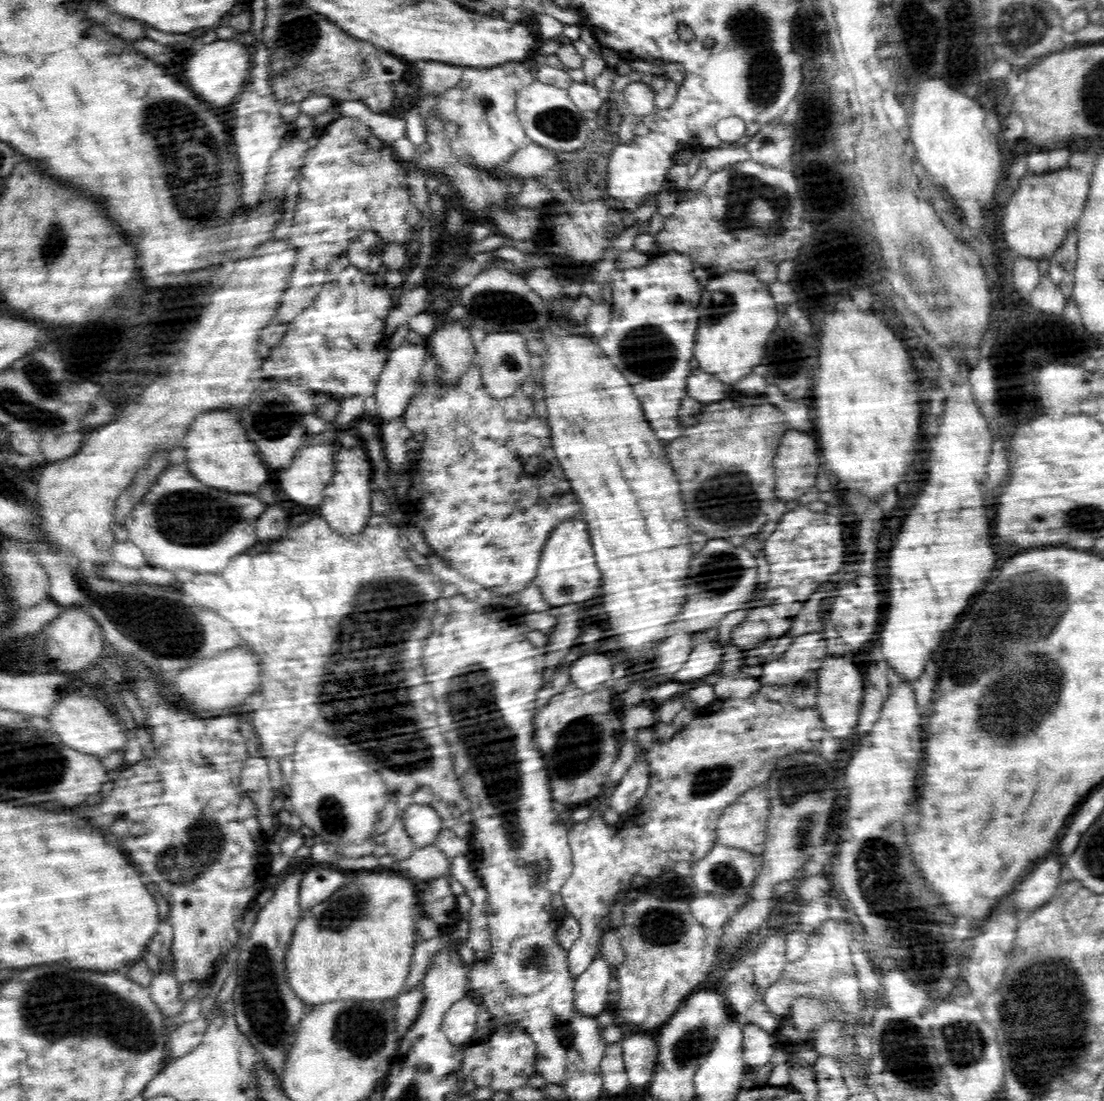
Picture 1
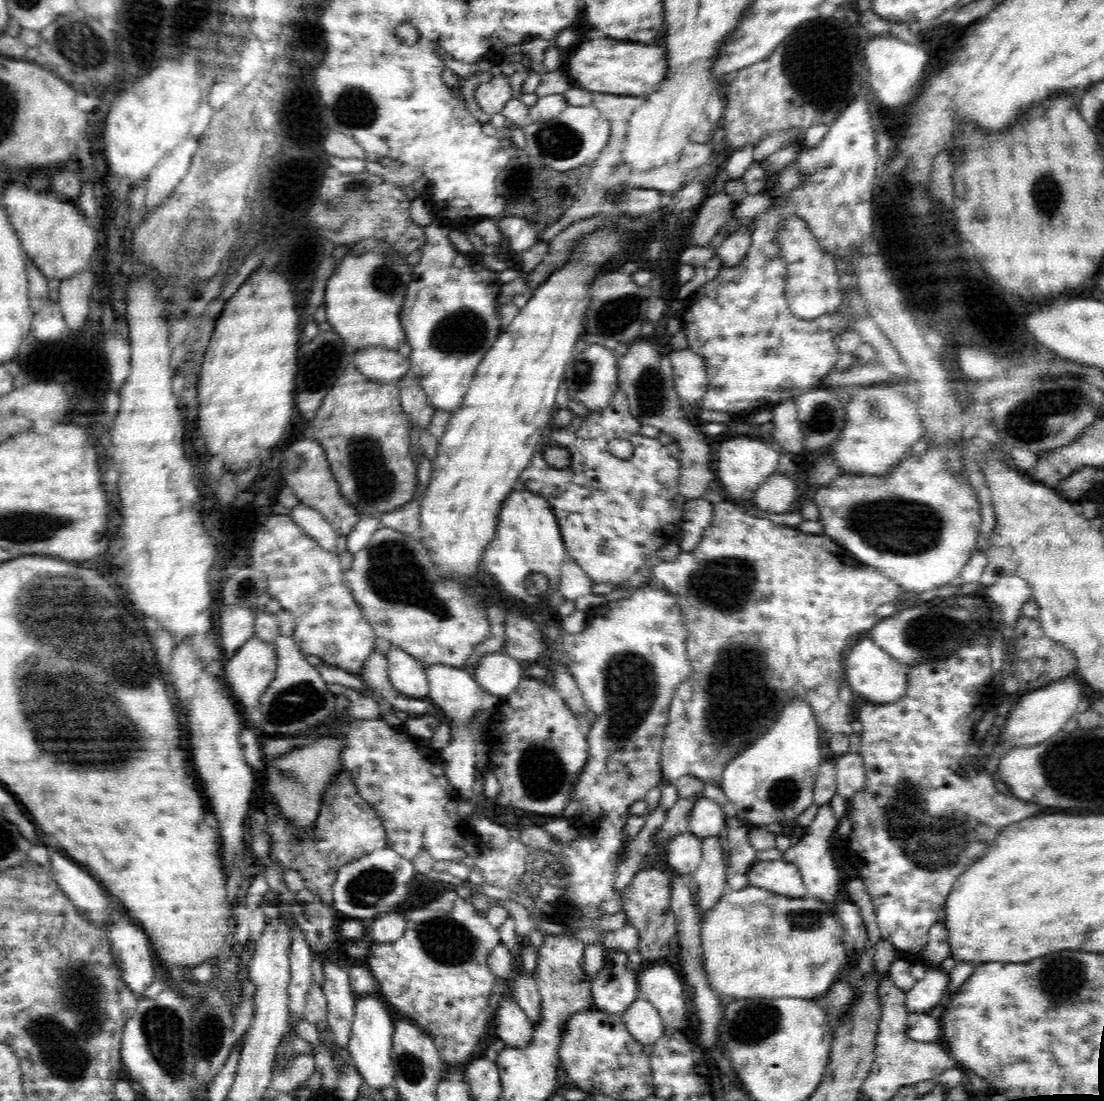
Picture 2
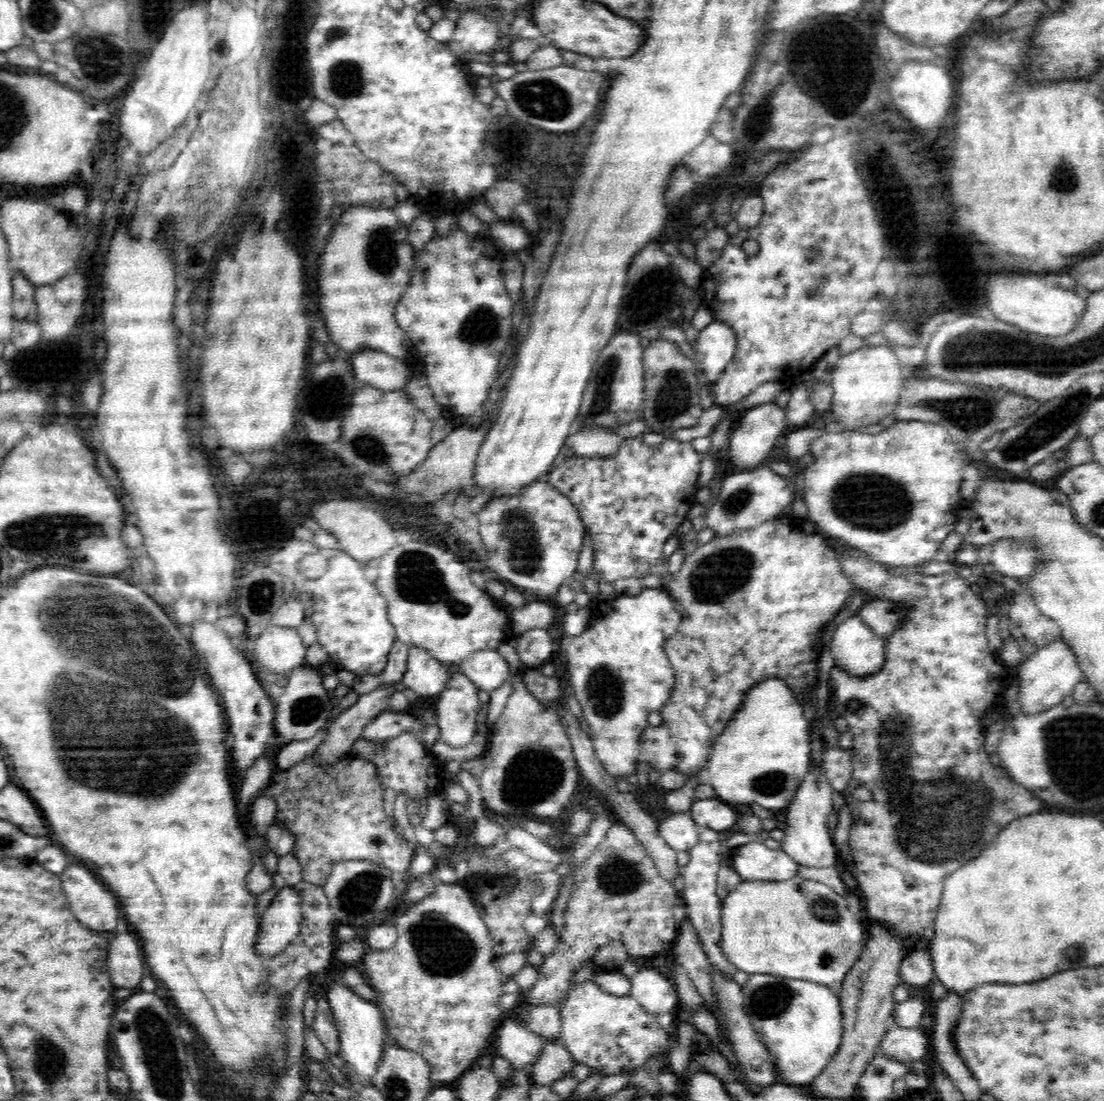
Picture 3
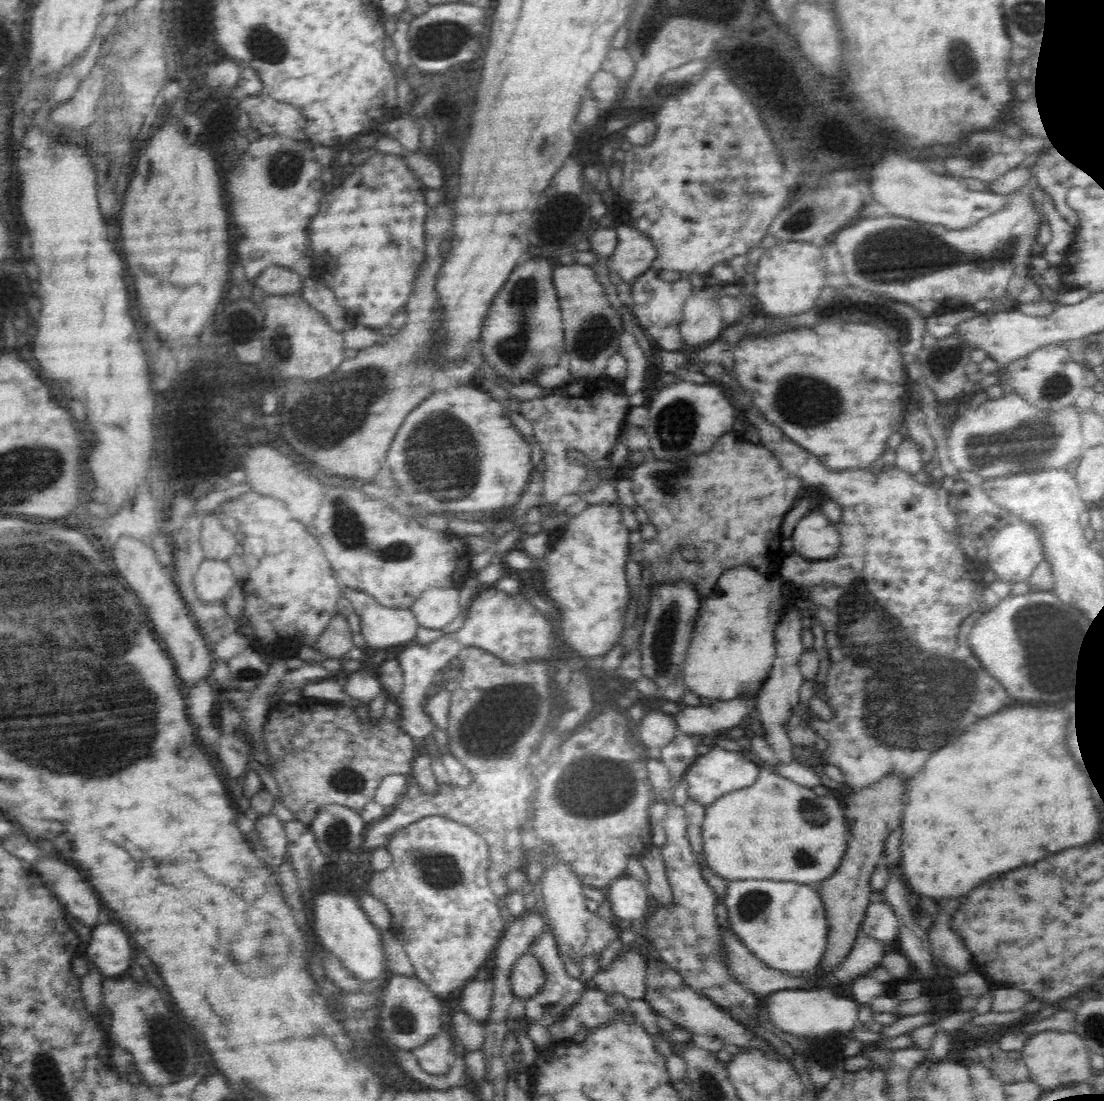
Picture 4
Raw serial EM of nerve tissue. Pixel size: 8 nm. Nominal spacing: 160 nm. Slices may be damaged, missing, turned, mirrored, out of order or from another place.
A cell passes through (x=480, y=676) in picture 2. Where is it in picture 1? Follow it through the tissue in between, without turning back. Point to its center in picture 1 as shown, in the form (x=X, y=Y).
(x=588, y=672)

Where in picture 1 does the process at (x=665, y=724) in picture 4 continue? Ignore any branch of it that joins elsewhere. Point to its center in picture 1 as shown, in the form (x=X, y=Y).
(x=426, y=864)

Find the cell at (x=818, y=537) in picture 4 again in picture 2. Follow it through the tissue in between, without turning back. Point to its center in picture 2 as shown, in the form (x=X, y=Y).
(x=871, y=672)

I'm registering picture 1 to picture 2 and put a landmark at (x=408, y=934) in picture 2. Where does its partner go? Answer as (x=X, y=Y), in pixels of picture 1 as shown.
(x=684, y=921)

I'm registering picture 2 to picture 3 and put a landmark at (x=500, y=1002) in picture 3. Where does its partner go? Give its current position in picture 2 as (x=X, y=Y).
(x=509, y=999)

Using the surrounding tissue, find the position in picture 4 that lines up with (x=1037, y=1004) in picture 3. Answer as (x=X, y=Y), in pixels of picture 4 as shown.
(x=1020, y=888)

